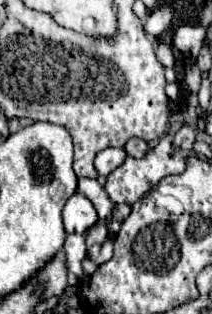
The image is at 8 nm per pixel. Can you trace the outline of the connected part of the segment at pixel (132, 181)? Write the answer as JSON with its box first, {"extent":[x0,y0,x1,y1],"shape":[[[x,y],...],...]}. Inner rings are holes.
{"extent":[103,139,185,205],"shape":[[[159,139],[157,145],[153,145],[145,157],[141,159],[133,159],[133,157],[127,157],[123,161],[123,165],[119,165],[119,169],[111,171],[107,175],[107,181],[103,185],[105,193],[109,195],[109,199],[113,203],[129,203],[133,205],[137,199],[141,199],[149,189],[153,189],[165,175],[177,175],[177,173],[183,173],[185,171],[185,153],[175,149],[173,143],[163,143]]]}

